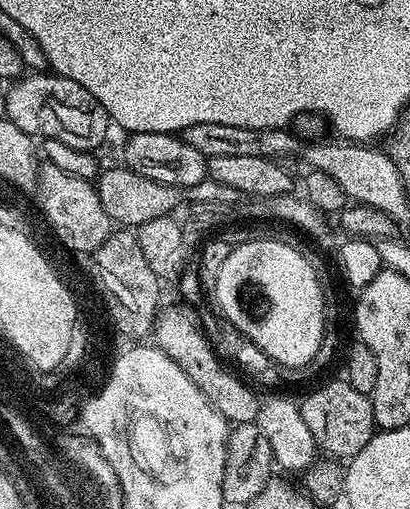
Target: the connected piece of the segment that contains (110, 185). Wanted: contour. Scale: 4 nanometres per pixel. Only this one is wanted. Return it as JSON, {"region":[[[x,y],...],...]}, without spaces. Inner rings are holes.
{"region":[[[116,165],[116,167],[109,169],[104,168],[99,173],[95,184],[98,199],[101,201],[106,215],[114,224],[127,229],[138,229],[141,224],[147,224],[159,217],[174,214],[181,199],[189,205],[192,203],[225,204],[232,209],[238,208],[237,205],[245,205],[251,201],[251,197],[239,189],[230,188],[229,185],[213,181],[209,177],[198,182],[197,185],[180,188],[161,185],[160,182],[151,181],[141,174],[135,174],[122,165]]]}

